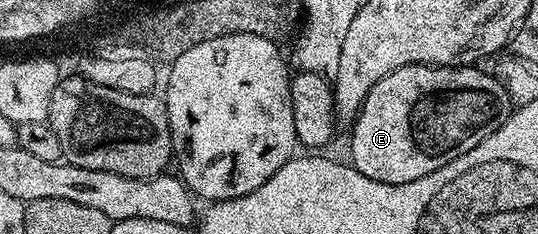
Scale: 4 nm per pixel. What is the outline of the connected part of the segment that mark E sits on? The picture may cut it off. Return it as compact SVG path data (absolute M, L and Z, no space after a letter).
M411 64L386 74L386 78L382 78L372 87L370 94L366 94L364 104L354 117L352 167L366 174L366 178L374 178L374 182L414 182L414 178L422 178L454 162L454 158L466 154L466 150L474 150L482 138L490 138L490 134L494 134L494 130L498 130L498 126L512 115L514 103L500 77L476 67L480 66Z

